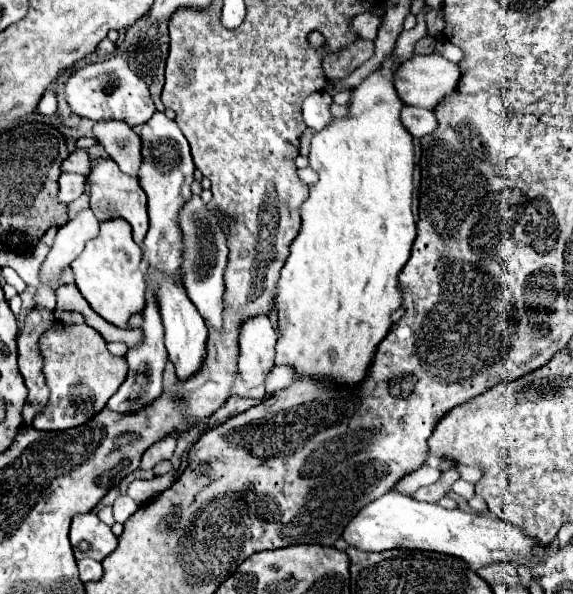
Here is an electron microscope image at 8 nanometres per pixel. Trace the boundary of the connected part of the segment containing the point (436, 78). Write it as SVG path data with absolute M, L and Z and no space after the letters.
M426 54L426 56L412 56L410 60L406 60L404 64L400 64L394 72L394 88L400 96L400 100L404 104L410 106L420 106L420 108L428 108L434 110L438 106L438 102L448 96L460 78L460 68L458 64L438 56L438 54Z

